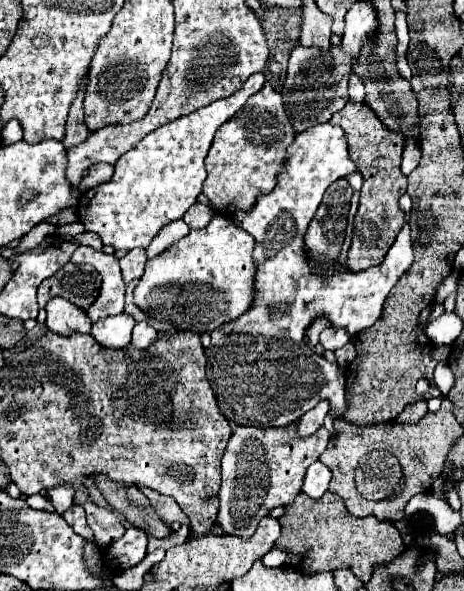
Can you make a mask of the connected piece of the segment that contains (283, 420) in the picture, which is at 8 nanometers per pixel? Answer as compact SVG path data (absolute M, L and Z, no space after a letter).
M318 124L308 128L306 132L296 134L294 142L288 146L284 170L278 174L278 182L272 192L258 196L256 204L246 212L236 212L232 216L232 224L246 230L254 236L254 264L256 264L256 278L254 278L254 300L250 308L238 316L236 320L222 324L216 328L212 336L210 348L206 348L208 360L208 380L212 382L212 390L218 400L220 412L240 426L258 426L258 428L278 428L296 422L308 410L312 410L320 400L330 402L332 418L338 420L344 416L344 370L338 364L326 362L318 356L310 346L304 344L304 332L312 324L314 318L326 316L330 324L338 324L348 334L360 334L362 330L370 328L382 312L382 304L390 292L390 288L398 282L398 278L412 266L412 240L410 240L410 226L406 224L396 242L392 244L388 256L380 266L372 266L360 272L352 272L348 266L330 264L322 270L314 272L310 260L304 250L304 234L314 218L320 200L326 188L346 174L354 172L354 162L350 162L346 136L342 128L332 124Z

